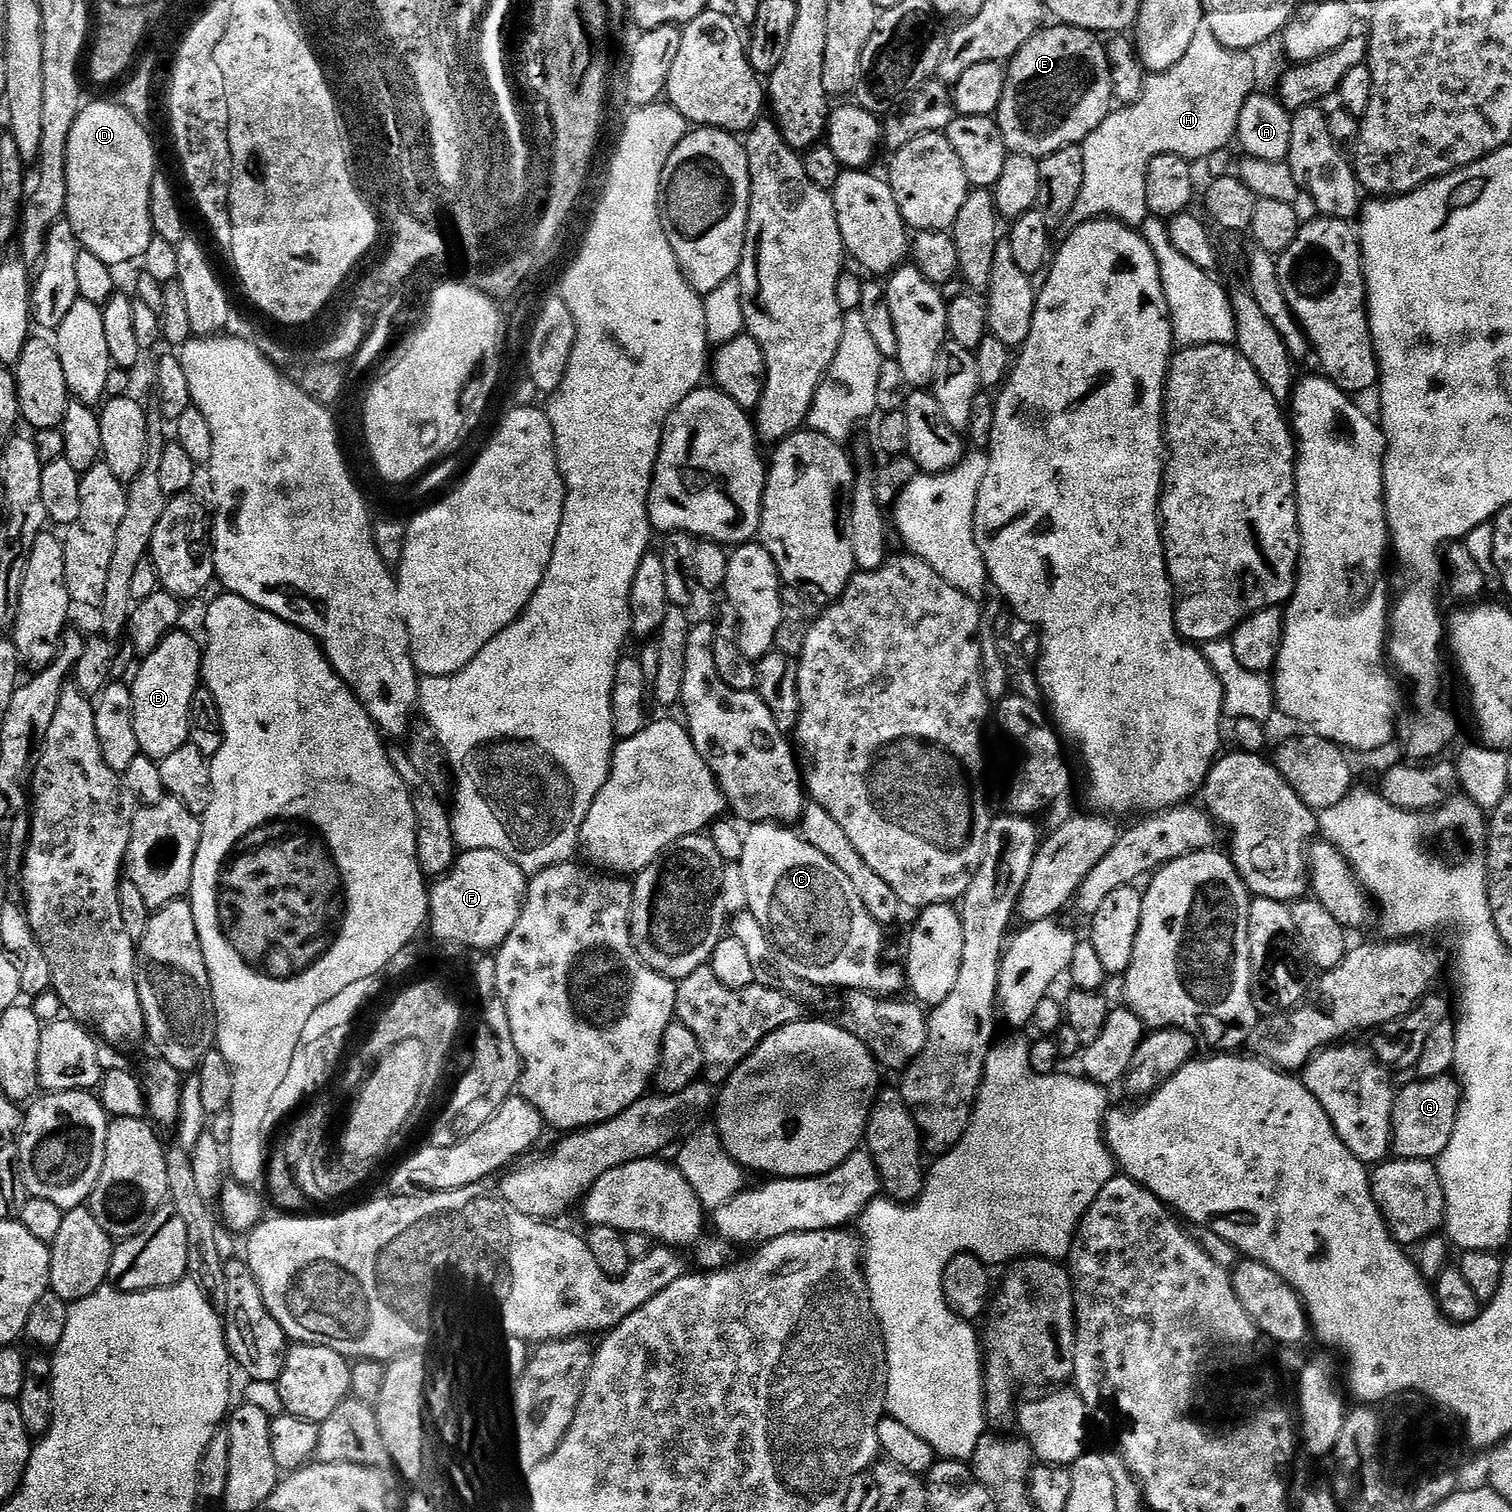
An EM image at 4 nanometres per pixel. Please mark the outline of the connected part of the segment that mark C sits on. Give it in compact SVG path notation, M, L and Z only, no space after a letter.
M765 822L752 824L749 829L743 833L742 858L738 862L742 883L746 885L747 911L758 918L764 935L779 952L785 973L806 978L806 982L814 982L825 990L840 988L870 992L885 998L903 993L906 988L904 969L899 963L883 964L880 961L885 929L877 924L870 910L862 906L862 898L858 898L858 890L854 890L850 878L846 878L846 874L842 874L826 854L818 854L818 850L814 850L814 846L791 827Z

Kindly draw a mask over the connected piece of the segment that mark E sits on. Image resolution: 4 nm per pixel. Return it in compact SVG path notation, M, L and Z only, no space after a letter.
M1069 24L1051 26L1030 38L1006 68L1006 90L994 119L1000 123L1009 153L1017 156L1043 158L1063 148L1075 148L1102 126L1114 108L1105 41L1095 32Z

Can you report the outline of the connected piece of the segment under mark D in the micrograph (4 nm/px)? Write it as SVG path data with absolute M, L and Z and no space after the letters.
M96 100L93 104L85 103L81 107L78 118L74 122L74 130L70 130L70 142L66 142L66 194L68 195L67 223L72 225L72 233L76 235L79 247L85 252L102 258L109 266L128 264L131 260L139 261L146 254L153 238L152 219L150 218L150 186L158 174L156 168L156 148L148 137L149 129L138 123L132 115L124 109L123 103L111 104L108 100Z

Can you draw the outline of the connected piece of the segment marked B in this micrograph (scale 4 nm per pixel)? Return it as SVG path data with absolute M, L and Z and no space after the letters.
M177 630L162 638L160 645L139 664L130 680L134 698L134 734L141 753L159 762L189 743L190 701L202 684L202 648L196 645L194 637L187 636L184 630Z

